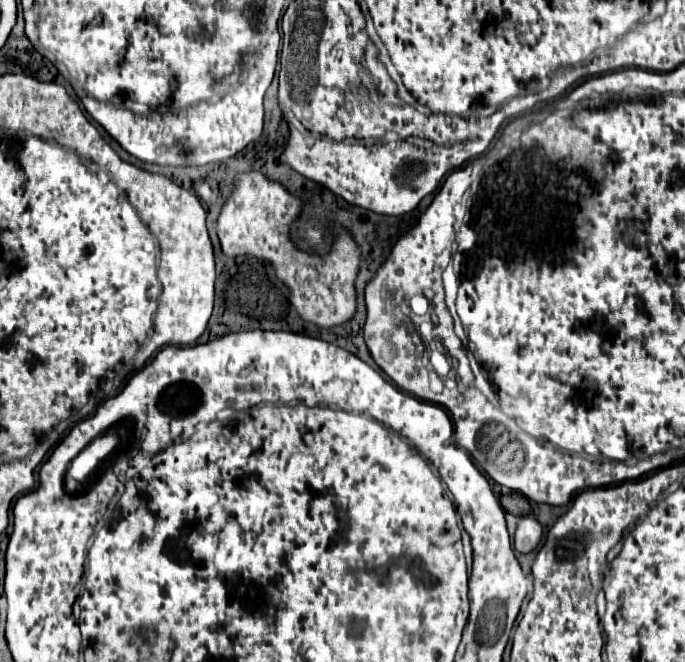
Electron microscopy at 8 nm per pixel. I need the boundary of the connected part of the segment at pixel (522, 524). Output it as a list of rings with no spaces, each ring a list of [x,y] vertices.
[[[522,516],[514,532],[514,548],[518,552],[532,552],[542,538],[542,526],[534,516]]]

